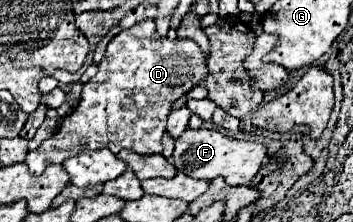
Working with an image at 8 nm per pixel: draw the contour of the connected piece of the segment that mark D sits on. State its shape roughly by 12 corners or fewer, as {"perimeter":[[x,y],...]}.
{"perimeter":[[121,30],[29,172],[83,150],[161,154],[197,86],[193,40]]}

